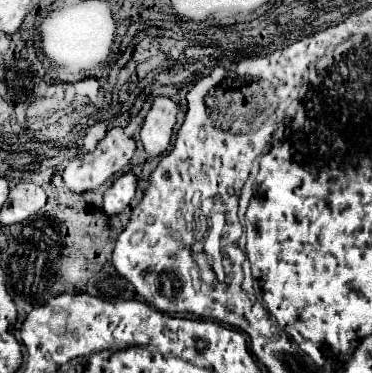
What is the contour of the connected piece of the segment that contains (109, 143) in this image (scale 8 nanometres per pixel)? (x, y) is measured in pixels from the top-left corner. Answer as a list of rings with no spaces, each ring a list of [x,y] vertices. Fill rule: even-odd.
[[[113,127],[97,149],[83,159],[73,159],[65,171],[63,181],[69,191],[85,193],[99,189],[117,171],[121,171],[135,153],[135,141],[123,133],[121,127]]]

